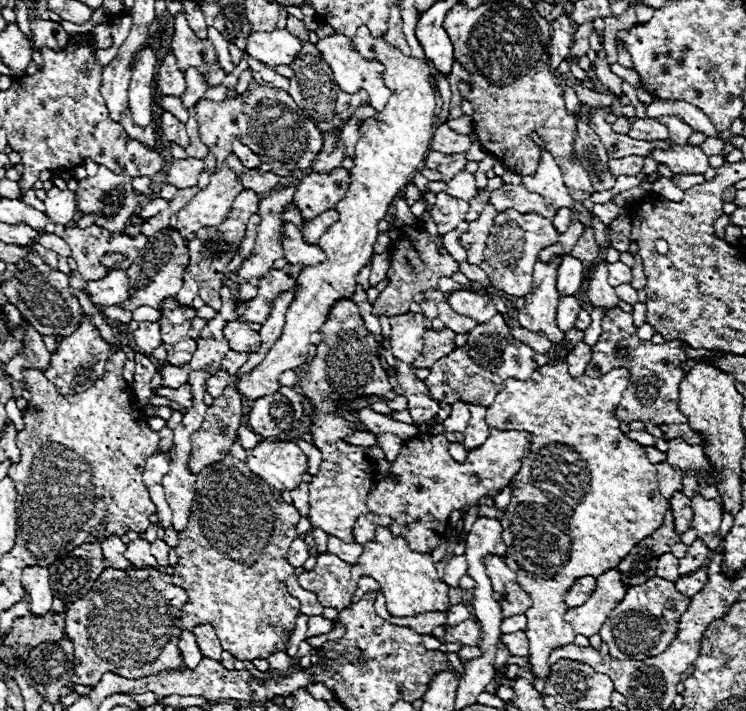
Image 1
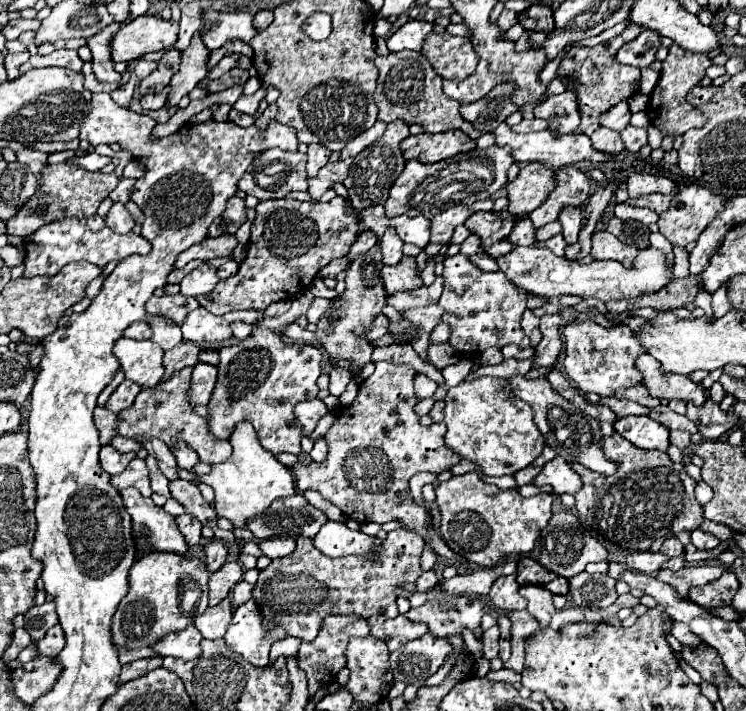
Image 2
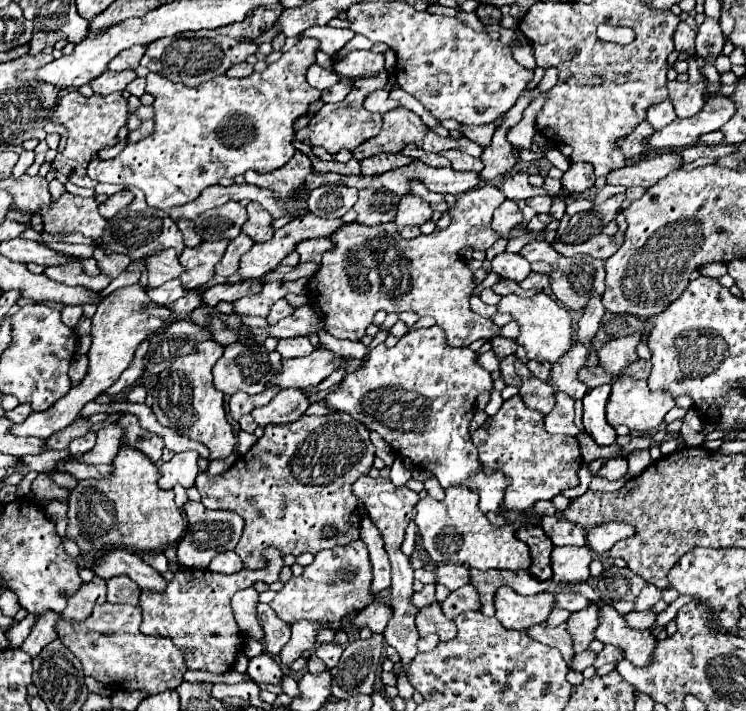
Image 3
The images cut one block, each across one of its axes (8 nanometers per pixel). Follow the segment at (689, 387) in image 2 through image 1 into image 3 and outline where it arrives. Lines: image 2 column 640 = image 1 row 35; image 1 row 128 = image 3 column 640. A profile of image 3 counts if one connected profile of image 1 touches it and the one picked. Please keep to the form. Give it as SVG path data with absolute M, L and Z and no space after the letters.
M636 360L628 368L624 368L612 382L612 394L606 404L606 418L612 426L624 424L634 432L648 432L662 424L668 410L674 406L674 398L666 390L650 390L646 380L650 374L650 362L648 360Z

